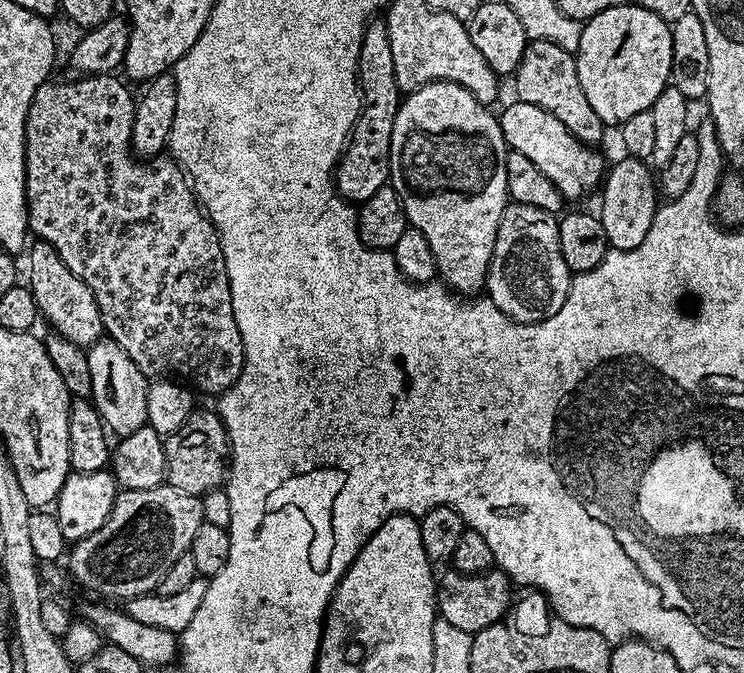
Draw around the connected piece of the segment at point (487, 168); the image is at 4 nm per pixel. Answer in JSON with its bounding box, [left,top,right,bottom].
[388,80,510,298]

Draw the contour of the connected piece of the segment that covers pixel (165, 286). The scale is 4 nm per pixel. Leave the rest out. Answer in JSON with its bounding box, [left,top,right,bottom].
[24,74,244,394]

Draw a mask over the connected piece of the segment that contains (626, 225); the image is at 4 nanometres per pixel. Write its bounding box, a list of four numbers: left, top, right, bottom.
[598,159,658,250]

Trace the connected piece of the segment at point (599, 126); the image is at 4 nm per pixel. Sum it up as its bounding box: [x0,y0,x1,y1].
[514,40,606,146]

